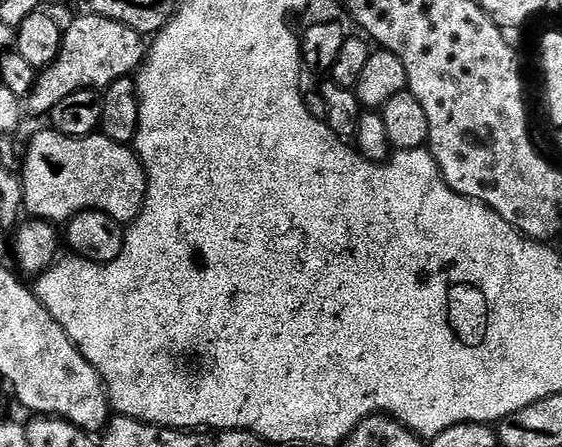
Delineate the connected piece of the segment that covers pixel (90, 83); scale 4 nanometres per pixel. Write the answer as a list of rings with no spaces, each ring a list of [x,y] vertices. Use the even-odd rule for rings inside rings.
[[[88,16],[77,17],[70,25],[64,26],[61,50],[55,63],[38,72],[37,82],[29,92],[28,112],[30,109],[33,113],[48,115],[55,107],[55,103],[67,99],[67,95],[75,95],[75,91],[84,89],[104,91],[119,79],[133,77],[141,68],[147,52],[147,41],[142,34],[115,19]]]

